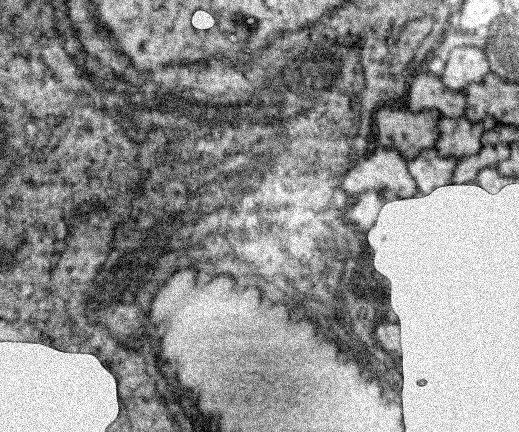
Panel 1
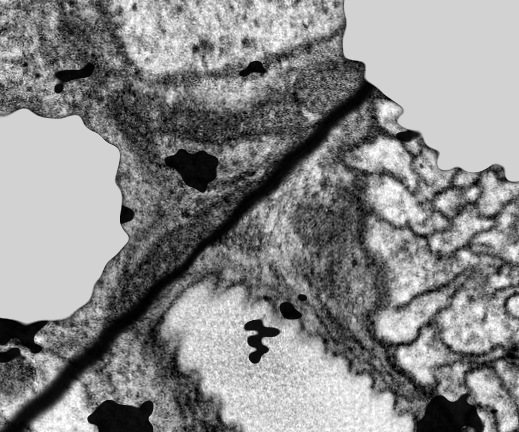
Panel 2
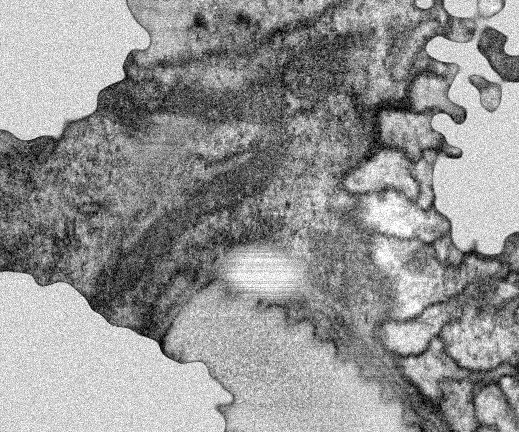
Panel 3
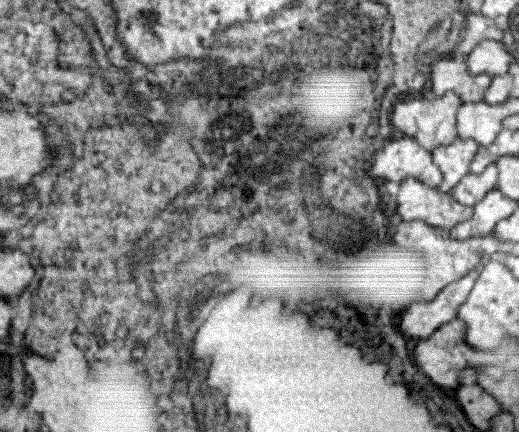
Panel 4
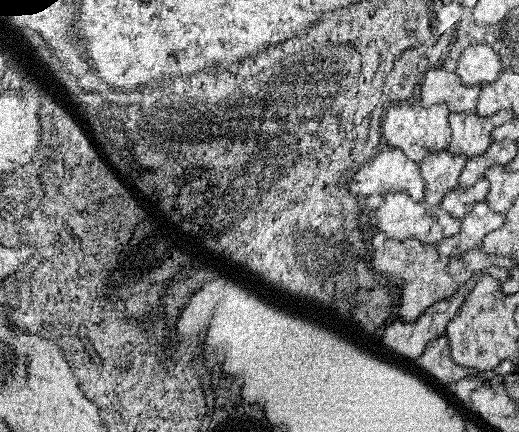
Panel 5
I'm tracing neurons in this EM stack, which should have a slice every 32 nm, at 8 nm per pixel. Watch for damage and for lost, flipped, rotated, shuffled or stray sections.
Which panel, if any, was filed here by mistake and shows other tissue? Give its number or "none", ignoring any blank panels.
none

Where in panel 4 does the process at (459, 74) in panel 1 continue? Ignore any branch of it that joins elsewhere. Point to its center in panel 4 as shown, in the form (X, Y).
(489, 58)

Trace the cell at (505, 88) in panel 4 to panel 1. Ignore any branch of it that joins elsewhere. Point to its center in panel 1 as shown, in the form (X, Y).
(495, 98)

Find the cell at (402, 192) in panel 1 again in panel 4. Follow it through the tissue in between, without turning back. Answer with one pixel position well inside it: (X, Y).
(401, 158)

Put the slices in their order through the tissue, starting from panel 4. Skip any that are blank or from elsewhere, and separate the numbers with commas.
4, 5, 2, 3, 1

